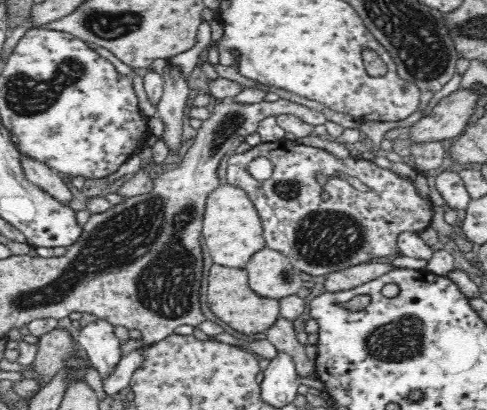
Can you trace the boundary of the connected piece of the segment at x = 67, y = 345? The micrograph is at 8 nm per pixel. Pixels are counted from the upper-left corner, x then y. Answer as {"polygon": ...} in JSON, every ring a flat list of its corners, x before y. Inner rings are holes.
{"polygon":[[54,329,38,339,38,353,33,362,33,370,38,372,37,380,43,387,56,372,60,372,66,364,66,358,78,358,76,345,66,330]]}

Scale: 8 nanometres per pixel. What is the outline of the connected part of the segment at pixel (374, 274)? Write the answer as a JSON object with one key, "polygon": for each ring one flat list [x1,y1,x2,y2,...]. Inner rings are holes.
{"polygon":[[377,261,350,266,350,268,342,270,342,272,328,274,325,278,324,288,331,293,349,291,396,269,397,267,392,263,379,264]]}

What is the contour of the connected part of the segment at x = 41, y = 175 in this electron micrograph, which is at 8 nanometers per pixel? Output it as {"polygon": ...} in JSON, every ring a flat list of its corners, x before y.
{"polygon":[[21,152,20,164,22,165,23,173,32,184,45,190,62,204,72,200,72,194,66,187,66,183,62,181,62,175,58,171,39,160,21,154]]}

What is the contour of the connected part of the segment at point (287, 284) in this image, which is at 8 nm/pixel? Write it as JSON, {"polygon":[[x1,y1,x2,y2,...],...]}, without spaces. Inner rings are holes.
{"polygon":[[267,246,254,252,244,266,250,288,266,298,290,296,301,286,300,272,294,269,288,257]]}

